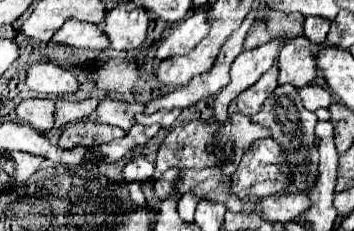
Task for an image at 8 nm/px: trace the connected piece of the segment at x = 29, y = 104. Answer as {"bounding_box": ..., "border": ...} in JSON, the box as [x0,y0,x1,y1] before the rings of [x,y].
{"bounding_box":[16,98,54,132],"border":[[[26,98],[16,106],[16,114],[22,122],[34,126],[34,130],[46,132],[54,128],[54,100],[50,98]]]}

